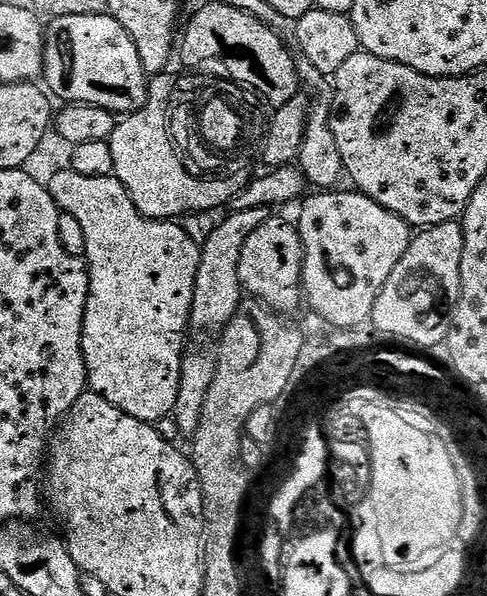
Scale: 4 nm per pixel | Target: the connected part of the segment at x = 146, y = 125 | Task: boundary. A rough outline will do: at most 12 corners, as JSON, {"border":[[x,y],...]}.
{"border":[[172,74],[108,141],[136,211],[175,221],[215,213],[244,187],[196,184],[164,132]]}

